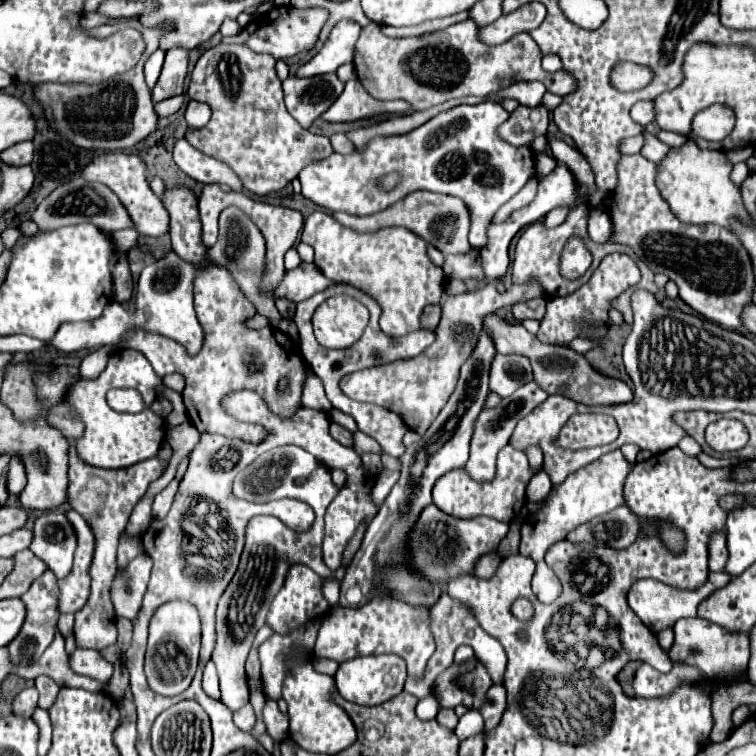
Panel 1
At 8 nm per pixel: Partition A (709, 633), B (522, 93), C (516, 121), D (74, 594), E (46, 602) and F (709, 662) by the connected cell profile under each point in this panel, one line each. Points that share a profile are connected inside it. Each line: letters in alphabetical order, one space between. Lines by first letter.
A F
B
C
D
E

